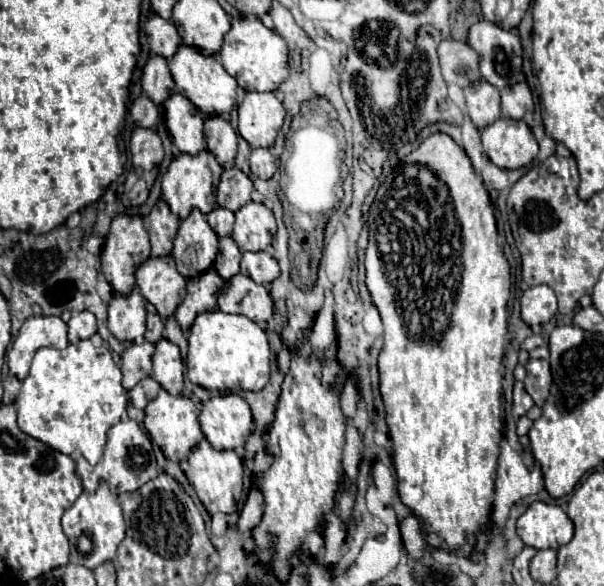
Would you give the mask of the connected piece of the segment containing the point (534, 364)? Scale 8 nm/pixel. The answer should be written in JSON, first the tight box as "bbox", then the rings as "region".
{"bbox":[525,359,551,407],"region":[[[529,359],[525,369],[527,369],[525,389],[533,397],[535,405],[543,407],[543,403],[545,403],[545,399],[549,395],[549,387],[551,387],[549,361],[545,361],[545,359]]]}

